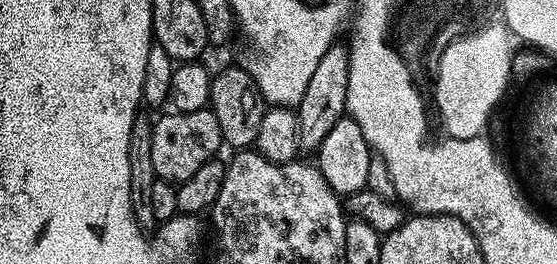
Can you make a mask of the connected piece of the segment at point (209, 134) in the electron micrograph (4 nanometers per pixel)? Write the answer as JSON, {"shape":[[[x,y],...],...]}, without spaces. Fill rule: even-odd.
{"shape":[[[203,109],[184,113],[183,111],[174,111],[170,115],[162,115],[153,120],[152,131],[152,164],[155,166],[157,178],[166,180],[171,185],[177,185],[188,181],[200,165],[204,165],[210,159],[219,154],[218,150],[223,150],[222,134],[220,133],[220,121],[216,121],[213,111]]]}

